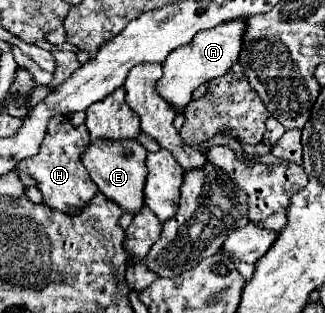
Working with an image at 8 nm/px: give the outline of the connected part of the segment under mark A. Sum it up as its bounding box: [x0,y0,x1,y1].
[158,18,246,106]

